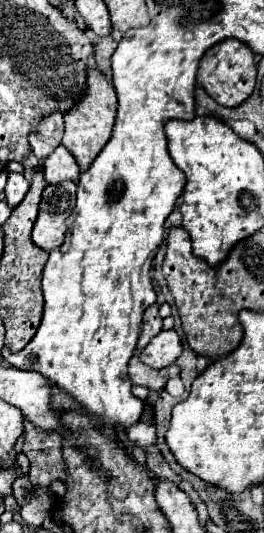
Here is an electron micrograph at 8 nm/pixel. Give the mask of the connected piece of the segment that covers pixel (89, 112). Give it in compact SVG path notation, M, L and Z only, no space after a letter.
M88 69L88 91L86 97L70 111L64 113L64 125L66 133L62 139L62 145L74 155L80 171L86 171L92 161L98 157L98 153L104 149L104 145L110 141L112 129L114 129L114 119L118 111L118 99L114 93L114 87L106 81L106 77L96 69Z

